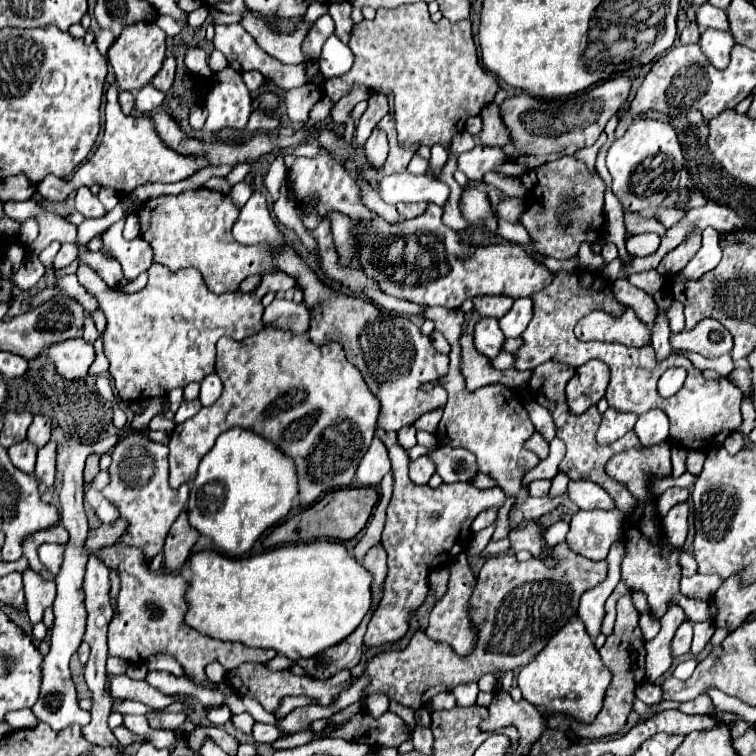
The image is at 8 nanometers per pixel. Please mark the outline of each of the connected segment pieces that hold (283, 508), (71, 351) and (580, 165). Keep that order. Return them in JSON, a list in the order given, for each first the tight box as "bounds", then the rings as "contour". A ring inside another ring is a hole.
[{"bounds":[187,428,297,558],"contour":[[[231,428],[217,438],[213,450],[199,464],[187,502],[189,522],[201,534],[211,536],[219,552],[239,558],[269,526],[287,518],[297,492],[295,462],[287,454],[251,430]]]},{"bounds":[49,338,95,380],"contour":[[[75,338],[49,348],[49,356],[55,360],[55,368],[63,378],[77,380],[87,376],[87,370],[95,360],[95,350],[93,344],[87,344],[83,338]]]},{"bounds":[519,156,605,260],"contour":[[[575,156],[571,158],[559,158],[557,162],[549,162],[535,170],[537,174],[537,184],[525,198],[525,212],[519,218],[519,222],[527,228],[529,238],[531,238],[531,248],[537,254],[543,256],[553,256],[559,260],[575,258],[579,252],[579,246],[583,242],[591,244],[601,236],[603,228],[603,196],[605,196],[605,182],[599,176],[599,172],[589,172],[585,162],[577,160]],[[565,194],[577,194],[577,202],[581,202],[581,210],[577,210],[577,222],[565,234],[557,230],[557,202],[565,198]]]}]

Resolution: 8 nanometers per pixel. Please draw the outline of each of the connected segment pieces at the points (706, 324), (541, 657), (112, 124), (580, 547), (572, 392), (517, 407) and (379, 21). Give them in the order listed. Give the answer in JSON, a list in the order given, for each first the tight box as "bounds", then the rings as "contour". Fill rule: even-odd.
[{"bounds":[671,318,733,358],"contour":[[[705,318],[693,330],[683,330],[671,336],[671,346],[687,352],[697,352],[705,358],[715,358],[729,354],[733,348],[733,338],[721,326],[721,322]]]},{"bounds":[517,620,611,722],"contour":[[[573,620],[567,622],[547,642],[547,646],[535,656],[535,660],[521,668],[517,682],[523,692],[523,698],[533,706],[543,706],[547,710],[563,712],[575,720],[591,722],[603,706],[603,696],[611,682],[611,674],[603,666],[599,652],[591,636],[587,634],[583,622]]]},{"bounds":[37,84,211,202],"contour":[[[113,84],[107,90],[107,106],[105,106],[105,134],[103,134],[103,142],[97,148],[97,152],[83,164],[77,168],[77,172],[73,174],[73,180],[65,182],[63,178],[57,176],[47,176],[39,186],[37,192],[51,202],[61,202],[65,200],[71,190],[81,188],[81,186],[109,186],[113,190],[117,190],[119,194],[127,194],[131,192],[135,186],[139,184],[147,184],[147,182],[181,182],[191,178],[195,172],[203,170],[211,166],[207,158],[203,156],[183,156],[171,148],[167,148],[167,144],[159,138],[151,116],[125,116],[119,108],[119,100],[117,100],[117,84]]]},{"bounds":[567,510,621,560],"contour":[[[579,510],[567,532],[567,546],[589,560],[605,560],[613,542],[621,538],[621,510]]]},{"bounds":[567,360,609,416],"contour":[[[589,360],[579,366],[575,378],[567,384],[567,406],[571,414],[581,416],[591,406],[595,406],[607,390],[609,384],[609,368],[601,360]]]},{"bounds":[363,288,539,502],"contour":[[[365,288],[363,294],[385,310],[399,312],[399,314],[417,314],[417,316],[435,320],[435,328],[439,332],[443,332],[443,336],[451,344],[449,374],[441,380],[441,384],[449,392],[449,400],[447,400],[447,406],[445,406],[445,414],[439,422],[439,428],[435,432],[437,444],[439,446],[451,446],[451,448],[465,448],[465,450],[473,452],[477,456],[479,470],[487,476],[491,476],[493,480],[497,480],[499,488],[507,496],[515,498],[515,502],[523,502],[525,498],[529,498],[527,488],[521,488],[521,478],[523,478],[525,470],[531,470],[539,462],[537,454],[533,454],[531,450],[525,448],[525,442],[533,436],[535,426],[531,424],[531,420],[527,416],[527,410],[523,408],[521,400],[507,386],[493,384],[493,386],[483,386],[475,392],[465,390],[465,380],[461,378],[461,372],[457,370],[457,366],[459,366],[459,346],[457,346],[457,342],[459,342],[461,326],[463,326],[463,310],[459,310],[459,308],[457,310],[447,310],[447,308],[439,308],[439,306],[429,308],[429,310],[421,310],[419,306],[409,306],[409,302],[397,302],[397,298],[389,298],[379,288]]]},{"bounds":[324,2,497,146],"contour":[[[417,2],[393,10],[377,10],[375,20],[355,24],[349,47],[353,50],[353,68],[328,80],[324,94],[336,103],[351,86],[363,84],[367,88],[393,94],[393,108],[397,120],[397,134],[403,146],[421,144],[451,146],[451,138],[465,128],[469,116],[481,112],[485,102],[493,102],[497,80],[487,74],[477,62],[477,48],[471,34],[471,22],[431,22],[427,4]]]}]

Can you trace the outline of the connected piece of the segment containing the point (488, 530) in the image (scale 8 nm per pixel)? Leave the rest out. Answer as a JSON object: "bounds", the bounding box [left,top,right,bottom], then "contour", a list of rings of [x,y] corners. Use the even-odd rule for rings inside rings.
{"bounds":[467,523,496,557],"contour":[[[496,523],[488,526],[478,532],[471,541],[470,547],[467,550],[467,556],[472,557],[479,555],[486,547],[496,528]]]}

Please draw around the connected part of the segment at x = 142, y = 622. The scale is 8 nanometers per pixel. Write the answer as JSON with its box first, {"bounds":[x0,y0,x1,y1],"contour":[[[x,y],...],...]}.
{"bounds":[93,542,277,682],"contour":[[[121,542],[113,546],[99,548],[93,552],[107,568],[119,574],[119,594],[117,594],[117,614],[109,624],[109,656],[123,658],[129,664],[143,664],[153,654],[171,654],[175,656],[185,672],[197,682],[207,682],[205,666],[209,662],[221,662],[227,670],[237,668],[243,662],[259,662],[265,664],[277,656],[275,650],[253,650],[233,642],[213,642],[195,630],[185,626],[185,586],[187,580],[179,574],[171,574],[167,570],[151,570],[145,554],[139,548],[125,546]]]}

